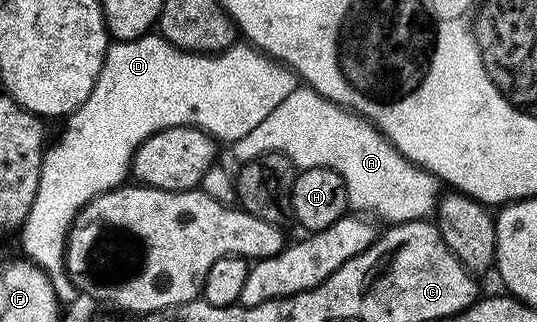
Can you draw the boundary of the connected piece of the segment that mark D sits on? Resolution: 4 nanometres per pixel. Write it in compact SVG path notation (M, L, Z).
M151 32L127 42L115 41L106 47L104 64L96 76L96 84L86 100L65 119L66 131L54 147L42 155L40 184L36 200L20 227L22 250L27 259L35 262L43 272L51 276L63 273L58 264L42 262L40 258L54 258L54 254L66 254L66 237L74 218L96 196L106 190L116 190L127 181L132 170L134 151L145 140L173 126L194 126L215 139L223 138L233 144L237 138L248 136L260 120L288 96L296 85L296 78L281 62L249 44L235 44L221 54L192 54L174 46L166 38Z

